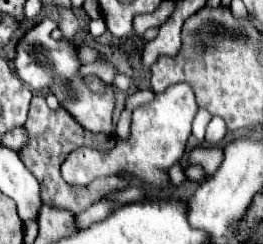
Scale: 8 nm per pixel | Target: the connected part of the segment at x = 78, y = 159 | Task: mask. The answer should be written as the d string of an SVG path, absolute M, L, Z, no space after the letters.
M178 83L168 87L164 93L158 93L152 103L146 103L134 109L130 139L126 141L116 139L116 147L112 151L98 151L90 147L72 151L62 165L64 181L70 185L88 185L96 177L108 177L108 175L118 175L120 171L126 171L130 175L136 175L150 189L170 187L166 169L182 159L196 111L198 111L198 105L190 85Z

